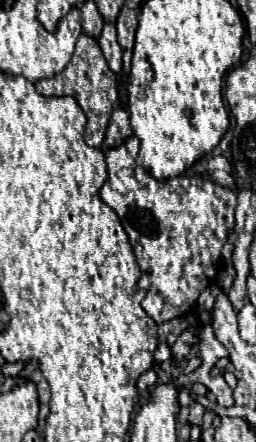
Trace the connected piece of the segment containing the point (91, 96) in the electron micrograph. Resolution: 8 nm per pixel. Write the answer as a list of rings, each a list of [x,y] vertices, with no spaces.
[[[83,33],[77,39],[75,53],[73,53],[71,61],[67,63],[67,67],[61,73],[57,73],[49,79],[37,81],[35,87],[41,95],[47,95],[47,97],[73,95],[77,99],[77,103],[81,105],[81,109],[85,111],[85,115],[87,115],[85,143],[91,145],[91,147],[101,147],[101,143],[105,139],[105,131],[107,131],[111,111],[113,111],[115,101],[117,101],[117,81],[115,81],[115,73],[107,67],[107,61],[103,59],[103,53],[101,53],[101,47],[99,47],[97,39]]]

